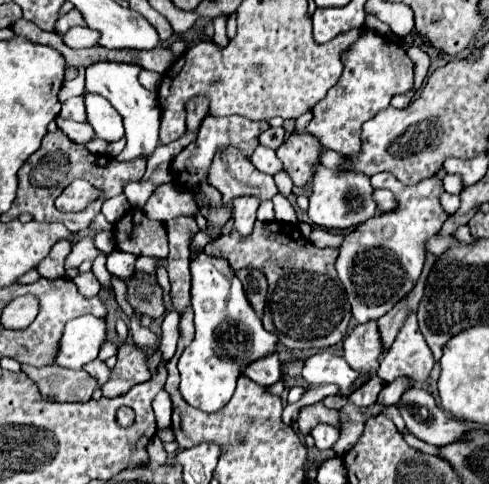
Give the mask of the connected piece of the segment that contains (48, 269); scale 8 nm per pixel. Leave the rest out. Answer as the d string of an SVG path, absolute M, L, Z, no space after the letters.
M58 240L58 244L54 244L54 248L42 260L42 264L38 264L40 276L50 278L50 280L64 276L64 258L70 254L70 250L72 250L70 240Z

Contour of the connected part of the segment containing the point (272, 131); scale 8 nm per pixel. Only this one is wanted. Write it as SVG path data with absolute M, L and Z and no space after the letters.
M268 128L266 132L260 134L260 144L266 146L266 148L272 148L276 150L286 138L286 130L284 128Z

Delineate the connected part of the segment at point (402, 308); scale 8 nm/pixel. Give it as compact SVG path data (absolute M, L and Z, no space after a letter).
M428 252L428 254L426 254L424 270L422 270L422 274L420 274L420 278L418 278L414 290L412 290L406 298L402 298L402 300L400 300L390 312L386 312L386 314L378 320L378 328L380 328L380 336L382 336L382 344L384 344L386 350L388 350L390 344L396 340L396 334L398 334L398 330L402 328L406 316L408 316L410 312L416 312L416 310L418 310L418 302L420 302L420 298L424 296L426 278L428 278L428 274L430 274L434 262L436 262L436 256Z

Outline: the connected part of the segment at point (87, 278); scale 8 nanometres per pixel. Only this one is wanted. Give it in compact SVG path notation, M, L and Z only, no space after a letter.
M92 272L78 274L78 276L74 278L74 284L78 286L80 294L86 296L86 298L92 298L92 296L96 296L96 294L100 292L100 284L98 284L98 280L96 280L96 276L94 276Z

